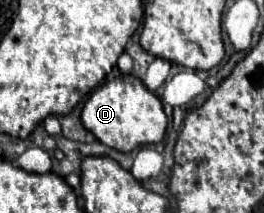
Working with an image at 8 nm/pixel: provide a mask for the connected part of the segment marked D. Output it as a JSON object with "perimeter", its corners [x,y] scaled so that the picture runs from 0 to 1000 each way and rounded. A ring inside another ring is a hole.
{"perimeter":[[[496,347],[383,394],[322,479],[307,573],[383,676],[451,714],[504,714],[534,685],[595,676],[617,657],[633,610],[633,545],[617,526],[610,469]]]}

